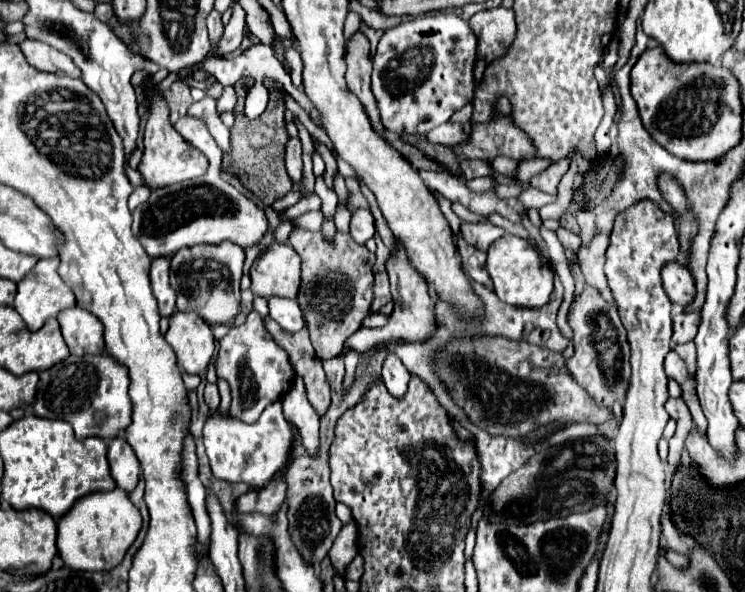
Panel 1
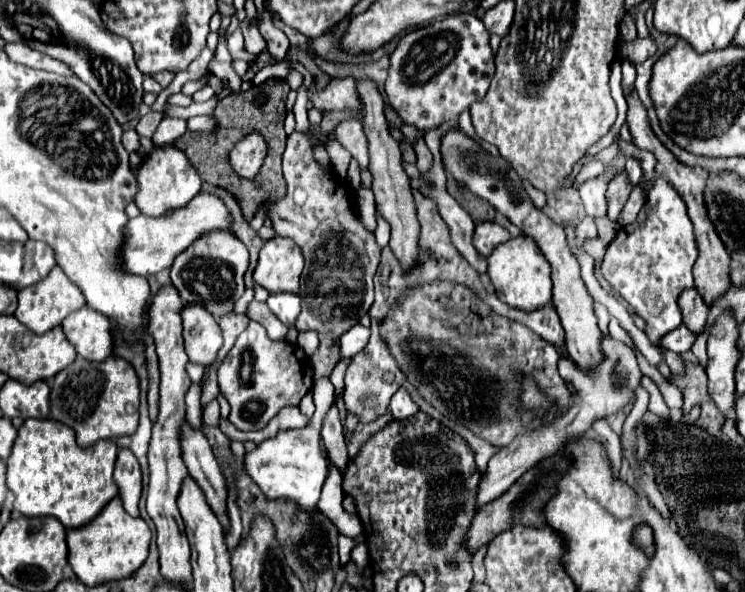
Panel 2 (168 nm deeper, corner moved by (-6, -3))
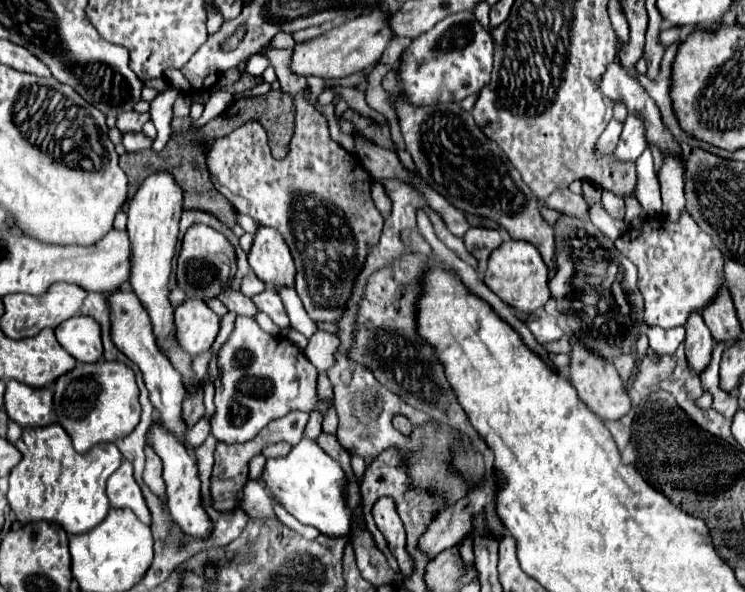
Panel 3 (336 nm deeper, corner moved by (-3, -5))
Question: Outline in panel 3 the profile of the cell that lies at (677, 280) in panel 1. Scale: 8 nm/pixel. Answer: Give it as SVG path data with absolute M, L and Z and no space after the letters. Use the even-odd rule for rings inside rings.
M692 313L686 327L686 359L688 359L688 367L700 375L712 359L712 349L714 349L714 339L702 319L702 315Z

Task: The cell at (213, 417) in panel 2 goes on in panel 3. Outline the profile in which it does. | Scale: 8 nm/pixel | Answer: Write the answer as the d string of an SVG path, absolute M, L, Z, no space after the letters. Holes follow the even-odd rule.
M202 417L186 435L186 441L184 441L184 447L188 451L194 451L196 447L200 447L204 443L204 439L210 435L210 421L206 417Z

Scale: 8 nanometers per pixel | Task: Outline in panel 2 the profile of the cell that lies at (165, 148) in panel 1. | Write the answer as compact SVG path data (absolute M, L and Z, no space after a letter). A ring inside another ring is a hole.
M173 143L155 145L145 155L145 161L137 173L137 181L139 181L139 193L135 195L135 203L141 209L141 213L149 217L161 217L169 209L187 205L203 185L203 179L199 177L199 173L195 173L195 167L187 161L185 153Z

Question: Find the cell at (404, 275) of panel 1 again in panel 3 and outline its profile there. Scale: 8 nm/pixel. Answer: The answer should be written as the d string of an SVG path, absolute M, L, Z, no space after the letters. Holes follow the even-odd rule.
M330 409L330 411L324 415L322 431L324 431L324 433L334 435L334 433L336 433L336 425L338 425L338 415L336 415L336 411L334 411L334 409Z

